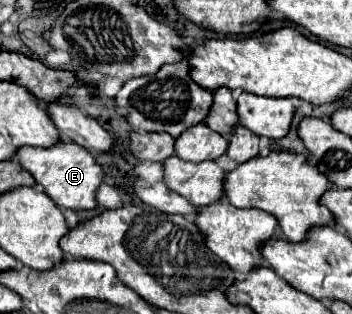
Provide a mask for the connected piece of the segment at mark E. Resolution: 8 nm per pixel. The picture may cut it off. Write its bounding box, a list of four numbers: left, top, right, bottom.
[16,144,104,210]

